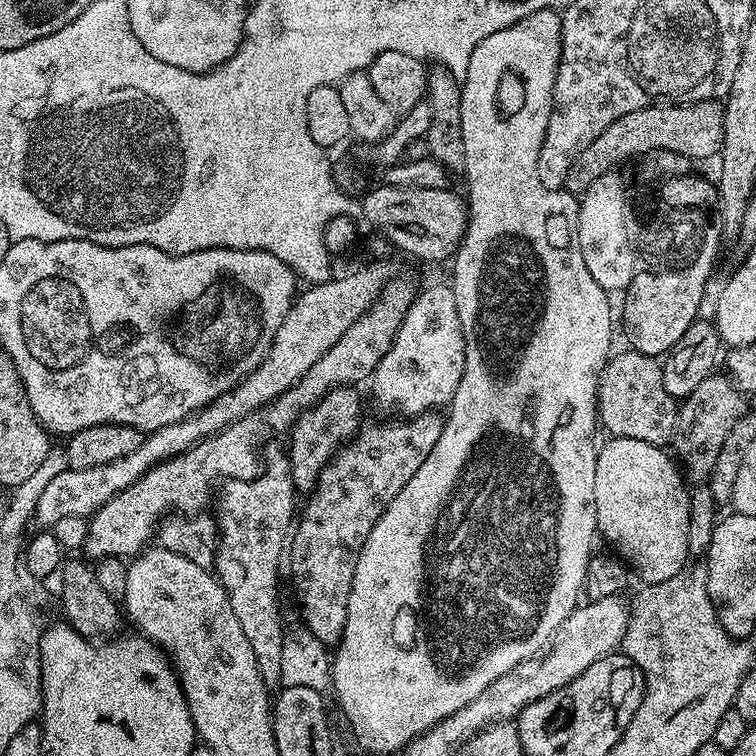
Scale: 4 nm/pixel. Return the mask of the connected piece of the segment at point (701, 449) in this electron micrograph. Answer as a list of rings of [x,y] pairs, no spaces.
[[[724,374],[708,376],[706,382],[698,386],[698,390],[683,397],[678,408],[676,432],[672,435],[671,447],[676,448],[675,459],[689,477],[693,476],[693,481],[707,481],[708,475],[714,470],[714,462],[718,462],[718,450],[722,450],[722,442],[726,442],[729,430],[734,422],[738,422],[738,418],[742,418],[749,411],[744,400],[747,400],[745,393]]]

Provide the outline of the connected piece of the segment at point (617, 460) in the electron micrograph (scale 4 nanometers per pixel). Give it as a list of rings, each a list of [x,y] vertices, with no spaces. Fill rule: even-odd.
[[[617,436],[607,441],[609,444],[599,449],[596,454],[596,469],[594,470],[594,502],[596,503],[596,526],[599,535],[604,536],[604,540],[609,544],[611,551],[625,561],[633,573],[636,572],[641,576],[644,584],[657,584],[658,582],[666,582],[666,578],[674,578],[679,572],[683,572],[689,563],[688,547],[686,546],[687,535],[690,534],[690,499],[689,489],[684,489],[685,477],[682,475],[681,469],[678,467],[677,461],[671,455],[668,456],[663,447],[659,444],[651,444],[650,442],[638,442],[634,438],[622,438]]]

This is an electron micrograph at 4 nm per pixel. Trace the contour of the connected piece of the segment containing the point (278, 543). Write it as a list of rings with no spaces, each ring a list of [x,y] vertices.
[[[280,451],[266,456],[266,463],[256,479],[227,481],[219,489],[218,499],[215,501],[217,504],[214,519],[218,529],[218,543],[214,575],[230,598],[230,606],[234,610],[234,615],[238,617],[242,631],[246,633],[246,639],[250,641],[250,650],[254,650],[258,670],[269,690],[275,689],[283,678],[282,650],[286,633],[284,634],[284,628],[280,625],[280,559],[283,556],[285,559],[286,545],[294,528],[294,517],[298,512],[296,499],[298,493],[294,486],[294,478],[290,474],[290,462],[287,455]]]

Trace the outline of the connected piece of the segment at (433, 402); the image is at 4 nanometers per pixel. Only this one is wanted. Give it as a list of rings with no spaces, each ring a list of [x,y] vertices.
[[[447,283],[436,284],[417,295],[386,358],[378,362],[370,377],[372,396],[382,407],[397,408],[405,417],[421,416],[451,401],[465,366],[466,346],[454,294]]]

